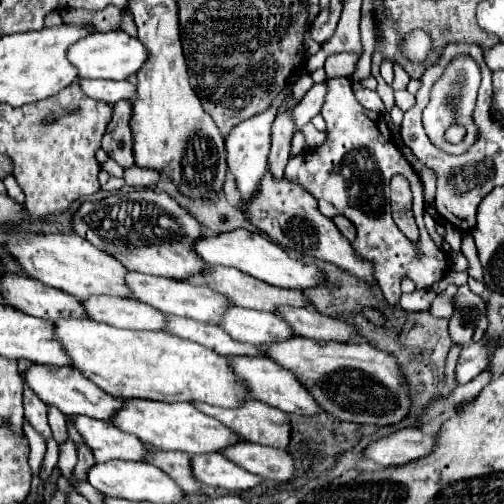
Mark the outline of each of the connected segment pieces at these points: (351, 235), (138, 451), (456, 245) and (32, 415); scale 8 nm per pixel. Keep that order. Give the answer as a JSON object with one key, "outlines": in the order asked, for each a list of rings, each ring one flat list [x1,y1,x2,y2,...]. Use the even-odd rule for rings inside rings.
{"outlines":[[[335,216,333,222,335,222,335,226,339,228,339,232,345,234,345,238,349,238,351,242,355,240,355,234,357,234,357,232,355,232,355,226,353,226,345,216]],[[73,416,79,434,93,450,97,462,109,460,133,460,145,462,149,448,137,440,137,436,119,430,117,426,87,416]],[[449,222,445,223,444,227,446,230,444,239,450,245,452,250,460,251,462,242,460,231]],[[27,384,23,386,23,408,25,408,25,418,31,422,31,426,43,438,51,438,51,428,47,424,47,404]]]}

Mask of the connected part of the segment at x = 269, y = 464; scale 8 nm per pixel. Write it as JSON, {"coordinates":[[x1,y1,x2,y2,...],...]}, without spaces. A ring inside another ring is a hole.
{"coordinates":[[245,442,237,444,237,448,231,448,229,452,223,452,223,456,233,460,237,466,249,470,251,474,259,474,275,482,289,482,293,478,293,456,279,448]]}

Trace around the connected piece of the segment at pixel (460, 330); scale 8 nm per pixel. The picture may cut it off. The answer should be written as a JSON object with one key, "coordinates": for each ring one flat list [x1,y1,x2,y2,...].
{"coordinates":[[467,284,459,286,455,294,455,310,449,318,449,334,453,344,465,348,471,342,475,326,485,316,485,310,487,306,481,296,473,294]]}

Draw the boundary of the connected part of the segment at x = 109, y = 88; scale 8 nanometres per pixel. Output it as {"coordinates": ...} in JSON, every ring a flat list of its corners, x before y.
{"coordinates":[[79,78,79,84,87,96,93,96,95,100,103,100,107,104,115,104,119,100,131,102,137,96,135,84,131,84,127,80,113,82,113,80,83,80,83,78]]}

